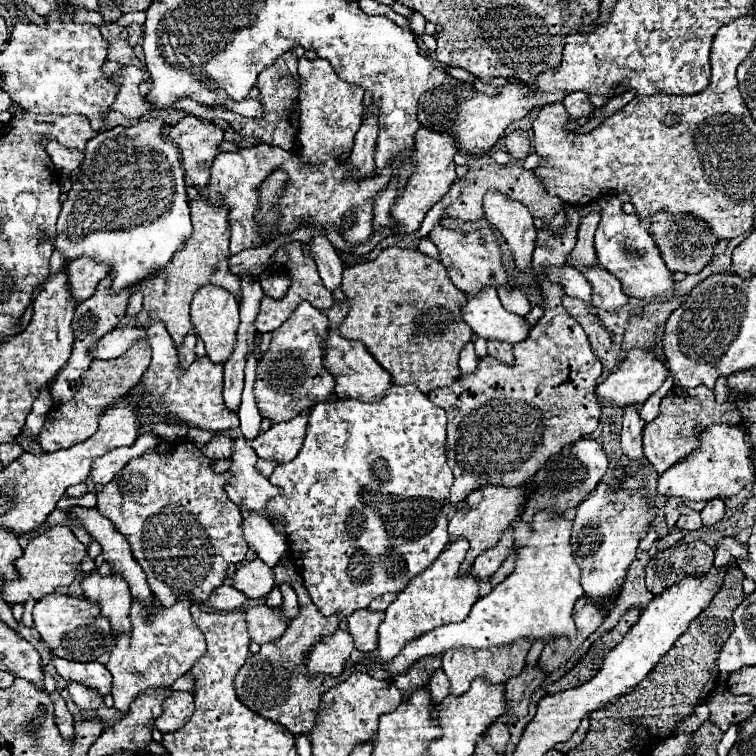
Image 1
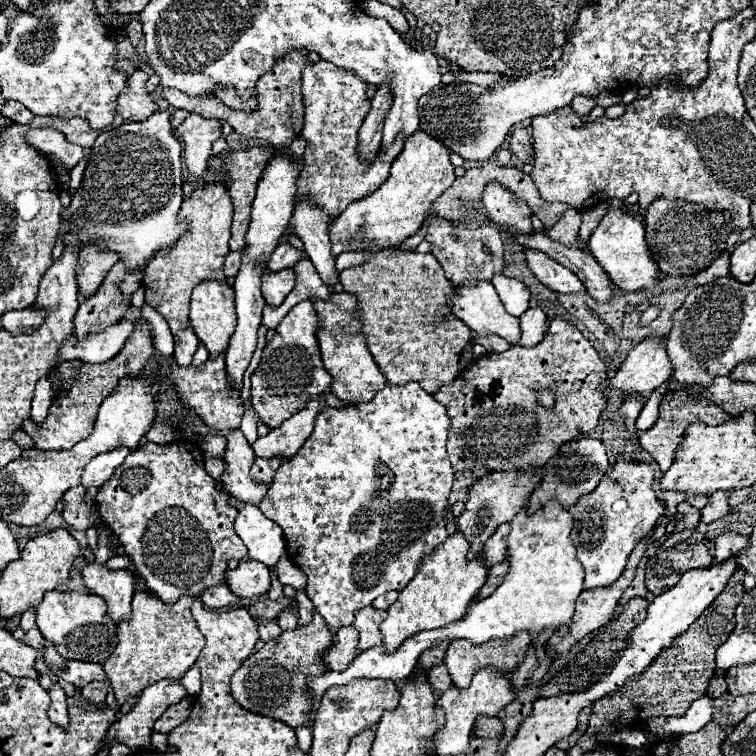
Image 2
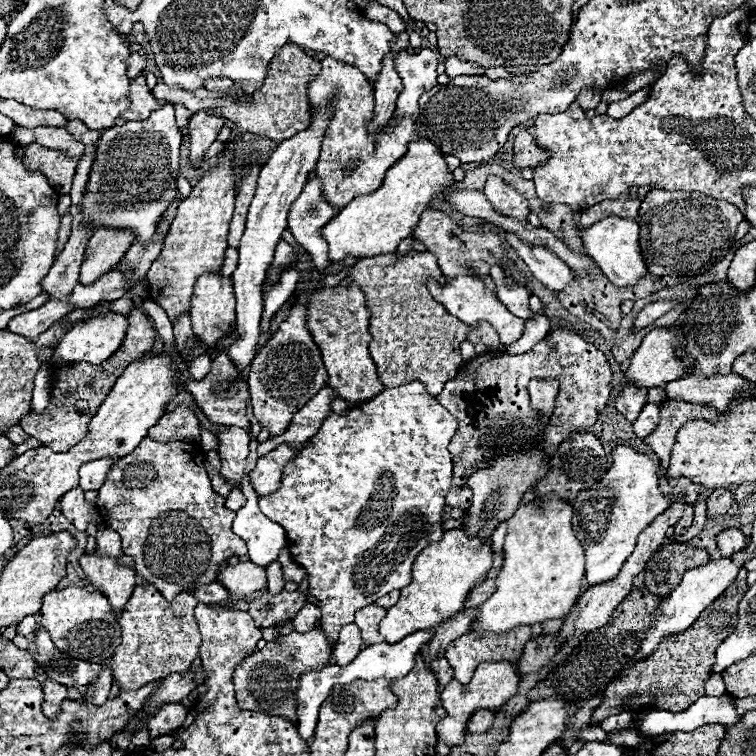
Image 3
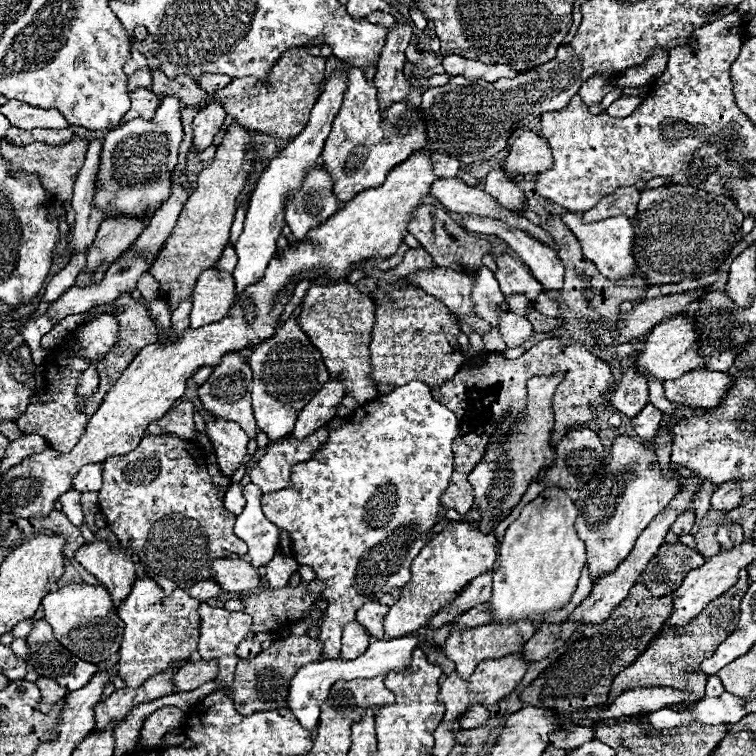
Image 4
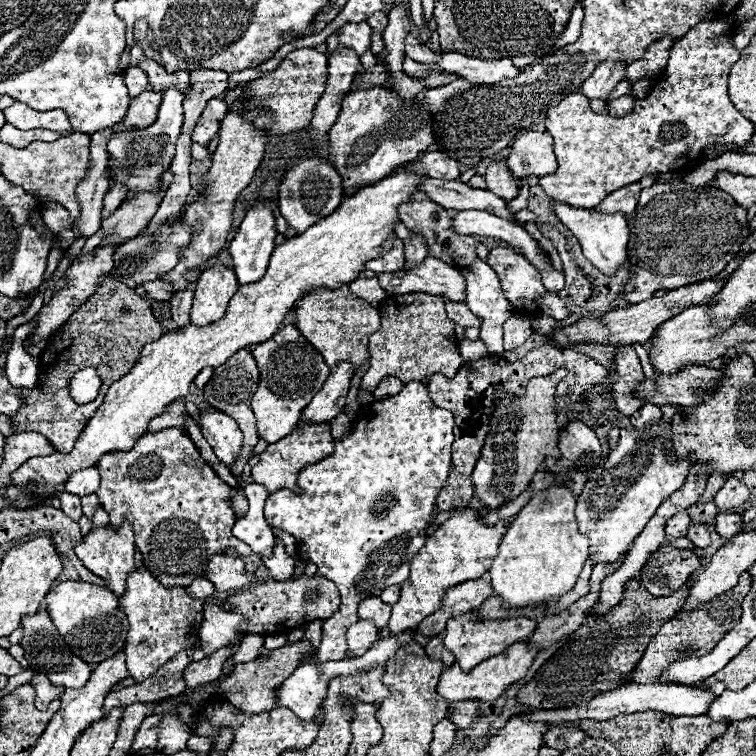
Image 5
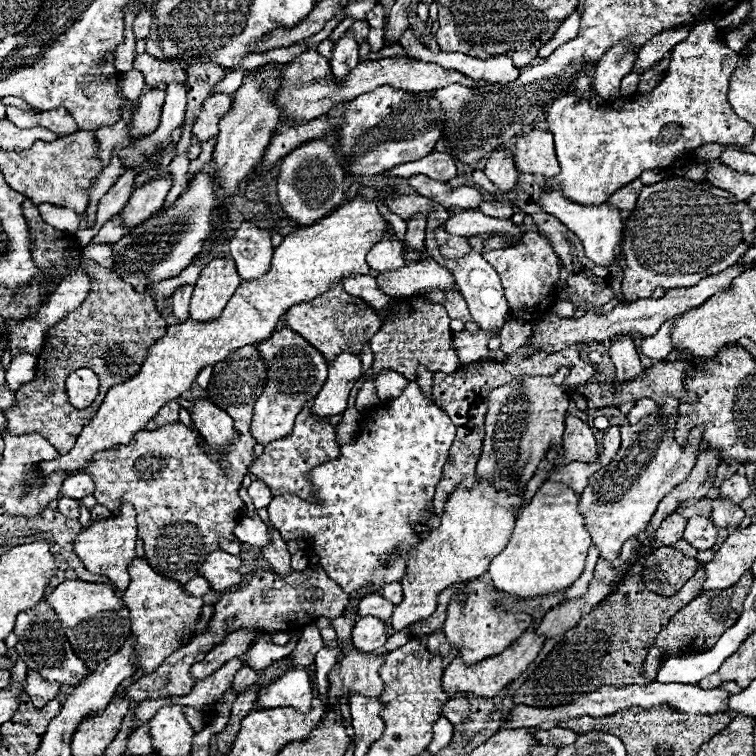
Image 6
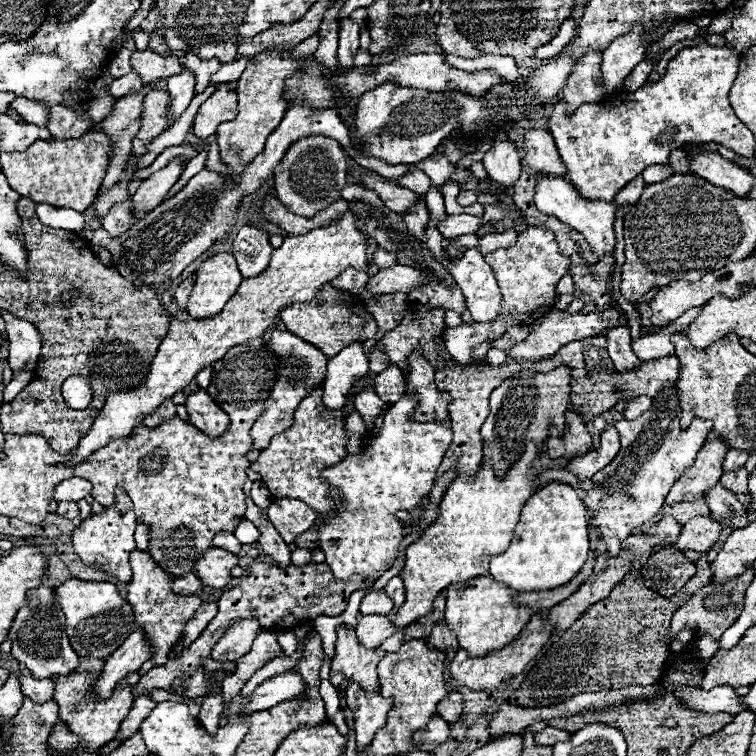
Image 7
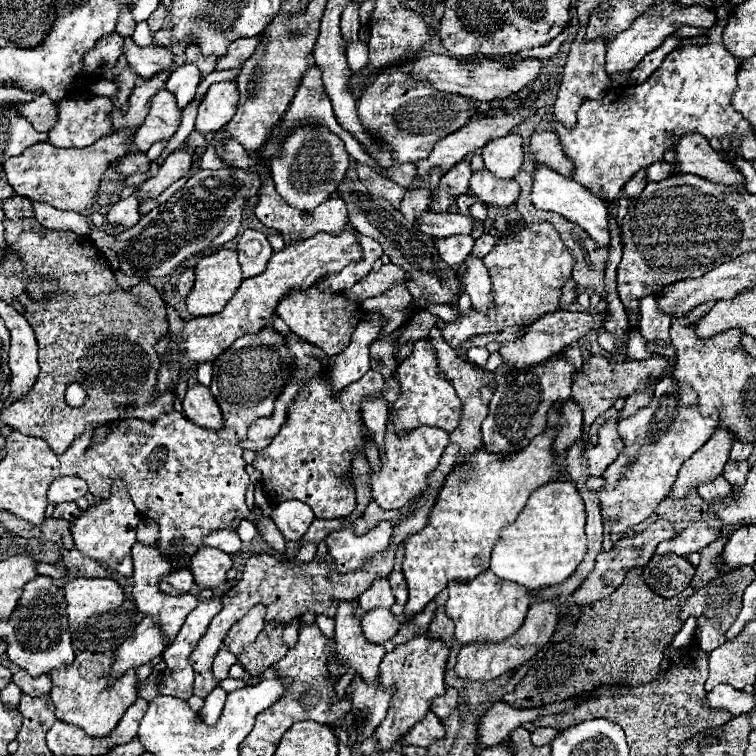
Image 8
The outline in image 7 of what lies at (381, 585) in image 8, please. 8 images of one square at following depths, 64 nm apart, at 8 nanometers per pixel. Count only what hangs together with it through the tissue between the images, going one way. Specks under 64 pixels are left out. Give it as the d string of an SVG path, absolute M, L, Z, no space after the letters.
M372 590L368 592L364 598L362 598L362 604L360 604L360 614L362 616L368 616L368 614L382 614L382 616L388 616L394 608L394 602L386 596L384 590Z

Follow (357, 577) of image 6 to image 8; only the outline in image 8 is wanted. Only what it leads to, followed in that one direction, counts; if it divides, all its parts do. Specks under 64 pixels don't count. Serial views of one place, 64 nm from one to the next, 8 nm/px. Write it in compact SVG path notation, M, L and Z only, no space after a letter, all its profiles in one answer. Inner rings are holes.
M388 422L384 444L380 446L380 466L378 470L368 472L368 484L372 488L370 502L376 502L382 510L396 510L412 504L424 492L424 488L428 488L428 476L440 462L440 456L448 446L448 436L450 434L446 430L434 426L420 426L400 436L392 422ZM286 500L272 508L272 520L278 526L278 530L284 534L286 542L302 538L314 518L316 516L312 514L311 508L296 500ZM388 520L378 522L366 534L356 536L352 526L330 532L324 542L328 546L328 554L334 558L338 572L352 572L364 568L364 564L376 554L384 552L392 544L394 524Z

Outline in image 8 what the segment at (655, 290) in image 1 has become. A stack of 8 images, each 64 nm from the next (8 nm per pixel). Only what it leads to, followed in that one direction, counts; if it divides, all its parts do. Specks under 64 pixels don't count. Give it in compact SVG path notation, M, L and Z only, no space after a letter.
M536 166L534 170L534 188L532 188L532 204L538 210L546 210L546 212L556 212L562 218L570 220L572 224L584 228L584 232L588 232L588 236L598 244L598 248L606 248L610 246L610 208L604 200L600 200L598 196L590 194L584 186L580 186L578 182L574 182L572 178L560 176L556 172L552 172L548 166Z

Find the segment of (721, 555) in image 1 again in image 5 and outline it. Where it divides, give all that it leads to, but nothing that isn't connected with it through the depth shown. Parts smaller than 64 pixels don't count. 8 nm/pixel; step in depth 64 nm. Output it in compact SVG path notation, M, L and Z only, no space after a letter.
M720 510L716 516L716 532L724 542L742 532L742 518L734 510Z

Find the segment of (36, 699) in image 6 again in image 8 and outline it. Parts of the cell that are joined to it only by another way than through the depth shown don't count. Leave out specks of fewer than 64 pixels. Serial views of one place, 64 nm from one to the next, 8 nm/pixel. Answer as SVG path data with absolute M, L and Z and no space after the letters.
M20 670L12 676L12 680L20 686L20 690L24 694L30 694L30 696L48 696L50 694L50 688L52 688L52 682L48 676L40 676L40 678L32 678L28 672Z

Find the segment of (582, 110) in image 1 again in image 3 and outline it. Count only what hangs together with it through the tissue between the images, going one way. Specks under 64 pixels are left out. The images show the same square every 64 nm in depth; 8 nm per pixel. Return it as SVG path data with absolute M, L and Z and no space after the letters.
M582 90L576 98L576 104L586 112L586 110L592 110L600 104L600 94L602 90Z

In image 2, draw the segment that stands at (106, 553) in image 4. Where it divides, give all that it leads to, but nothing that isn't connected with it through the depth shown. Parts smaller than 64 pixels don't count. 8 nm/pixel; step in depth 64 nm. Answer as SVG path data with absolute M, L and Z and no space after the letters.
M86 564L82 568L84 586L90 594L106 600L108 616L120 624L130 616L130 602L134 596L134 578L128 570L108 570L104 564Z

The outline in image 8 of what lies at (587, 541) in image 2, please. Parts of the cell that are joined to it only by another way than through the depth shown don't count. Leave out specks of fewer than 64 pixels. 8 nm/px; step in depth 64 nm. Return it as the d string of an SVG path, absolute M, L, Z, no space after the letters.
M666 376L660 380L660 384L656 384L648 408L638 410L630 418L618 420L624 452L612 462L612 466L604 470L600 476L604 480L604 488L596 490L602 520L610 526L612 544L616 544L632 526L654 514L658 504L672 490L682 464L696 450L700 450L718 428L718 414L704 418L696 408L696 392Z

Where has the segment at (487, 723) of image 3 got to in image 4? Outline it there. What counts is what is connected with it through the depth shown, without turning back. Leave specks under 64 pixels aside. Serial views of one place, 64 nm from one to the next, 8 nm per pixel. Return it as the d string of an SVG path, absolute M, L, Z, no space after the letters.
M472 706L468 708L468 712L460 718L460 728L462 730L472 730L478 726L484 726L490 718L490 712L484 706Z

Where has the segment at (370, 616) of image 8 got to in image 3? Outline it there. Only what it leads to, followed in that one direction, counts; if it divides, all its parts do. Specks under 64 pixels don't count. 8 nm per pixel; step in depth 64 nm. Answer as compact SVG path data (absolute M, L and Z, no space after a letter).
M348 624L340 630L338 644L332 650L332 662L350 664L356 658L356 654L360 654L360 648L364 648L360 630L356 628L356 624Z

